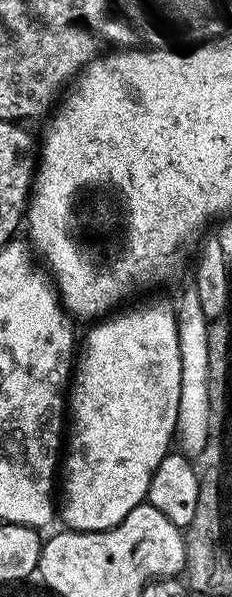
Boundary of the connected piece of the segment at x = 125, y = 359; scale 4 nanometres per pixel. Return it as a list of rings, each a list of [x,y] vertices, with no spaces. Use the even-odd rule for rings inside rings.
[[[148,301],[145,305],[136,305],[133,309],[124,309],[113,317],[105,316],[97,320],[96,325],[84,337],[84,350],[79,350],[78,360],[74,365],[74,372],[70,377],[70,396],[66,401],[66,409],[70,414],[70,420],[66,425],[66,452],[62,457],[62,489],[64,485],[64,498],[58,501],[58,517],[65,521],[69,530],[78,533],[97,533],[103,529],[112,529],[120,525],[134,507],[138,507],[148,495],[150,479],[162,463],[162,459],[170,452],[176,436],[176,424],[178,423],[179,391],[181,390],[181,360],[179,358],[179,335],[176,330],[176,314],[169,310],[160,301]]]

